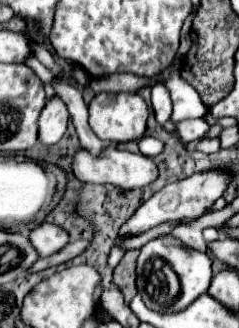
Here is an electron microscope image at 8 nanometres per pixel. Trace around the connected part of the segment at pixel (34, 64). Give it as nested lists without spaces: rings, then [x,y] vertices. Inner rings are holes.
[[[34,57],[28,59],[26,65],[28,65],[28,67],[30,67],[30,69],[32,69],[32,71],[34,71],[34,73],[44,81],[44,83],[48,83],[48,79],[52,79],[52,73],[50,73],[50,71],[40,63],[40,61],[36,61]]]

